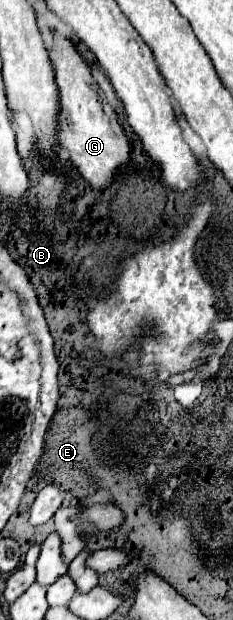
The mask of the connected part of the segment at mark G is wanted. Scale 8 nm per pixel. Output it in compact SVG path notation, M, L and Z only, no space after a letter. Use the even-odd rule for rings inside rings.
M54 33L54 47L50 59L56 69L56 83L60 89L60 145L68 151L70 163L82 179L98 193L106 191L120 167L130 163L130 139L122 129L118 115L106 101L104 91L94 81L88 63L78 55L74 45L62 35Z

